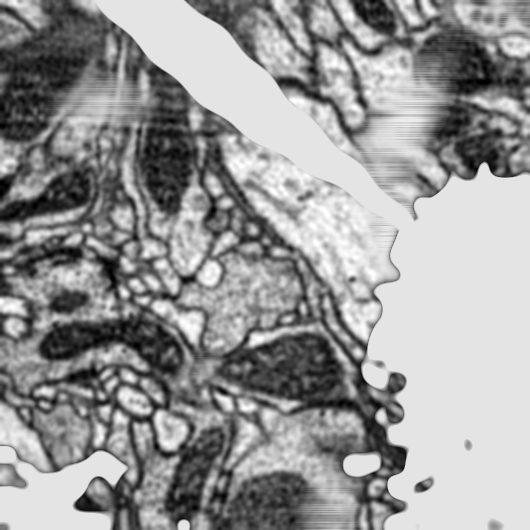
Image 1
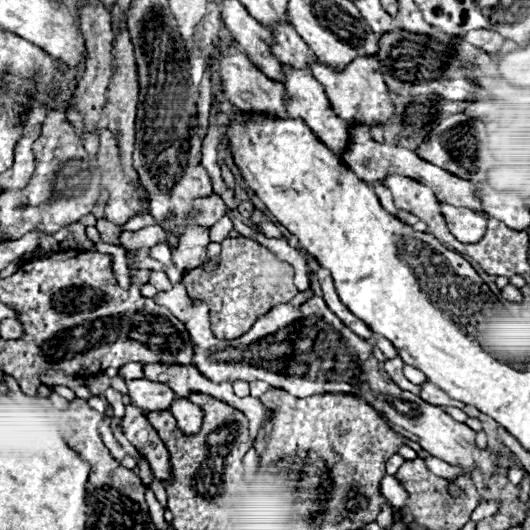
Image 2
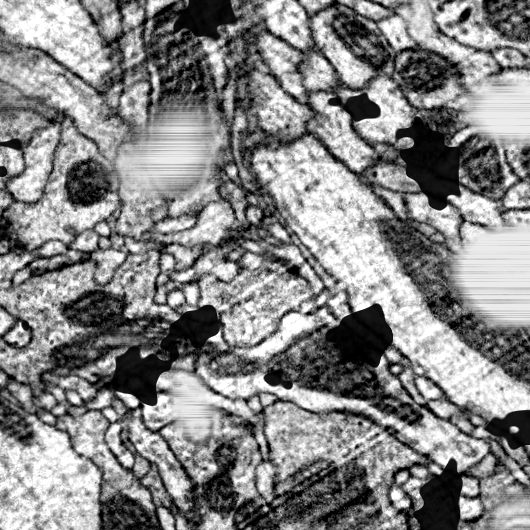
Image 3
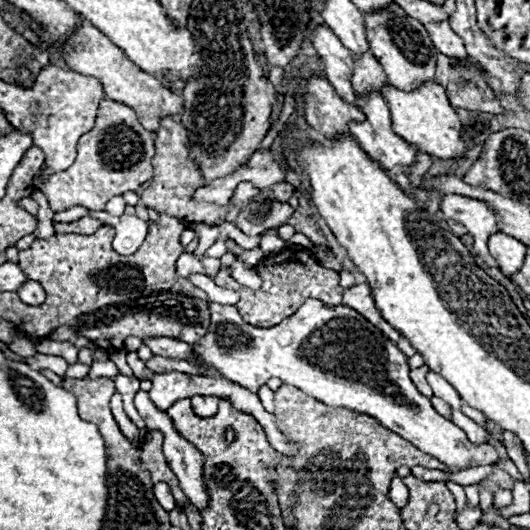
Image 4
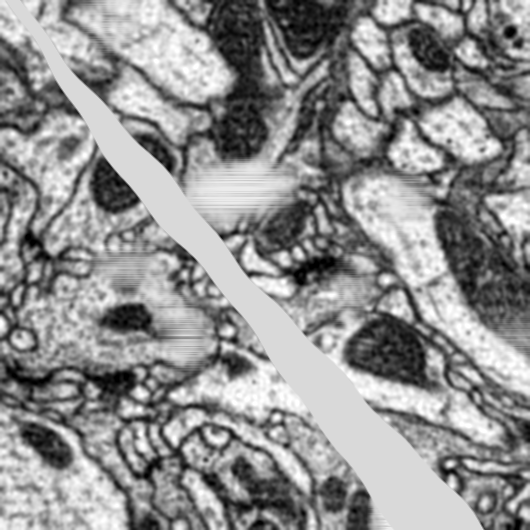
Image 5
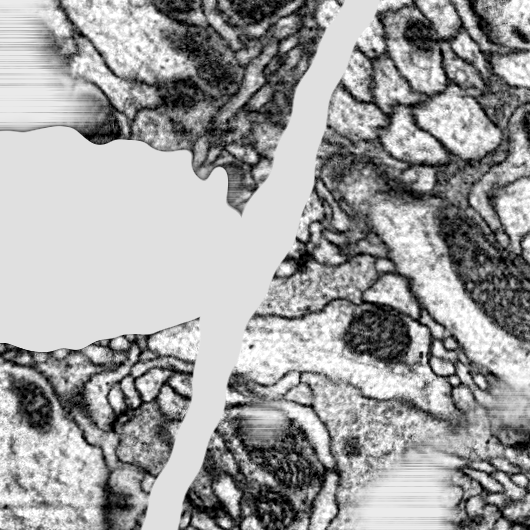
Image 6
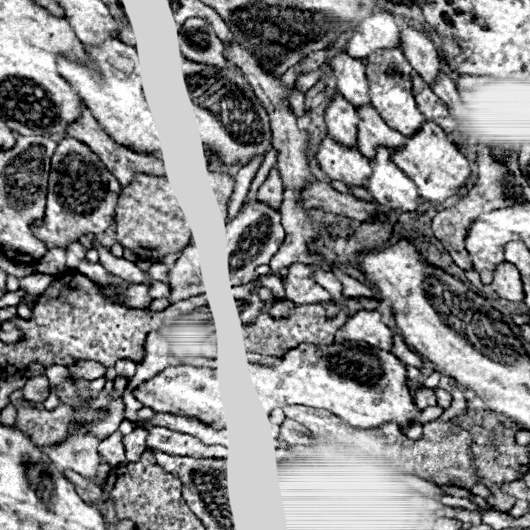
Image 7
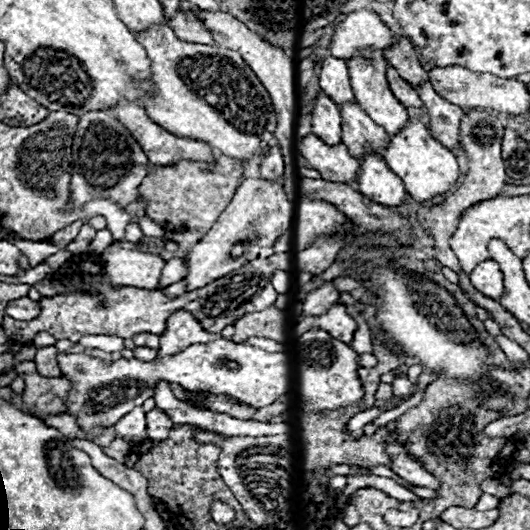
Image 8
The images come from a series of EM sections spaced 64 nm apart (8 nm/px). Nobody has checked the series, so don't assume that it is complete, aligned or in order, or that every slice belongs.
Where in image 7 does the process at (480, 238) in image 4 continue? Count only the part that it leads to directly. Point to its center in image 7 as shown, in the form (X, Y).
(485, 243)

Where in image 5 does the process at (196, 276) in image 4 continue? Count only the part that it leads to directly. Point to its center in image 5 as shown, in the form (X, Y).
(226, 330)

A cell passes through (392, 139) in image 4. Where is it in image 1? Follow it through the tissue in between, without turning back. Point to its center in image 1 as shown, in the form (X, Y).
(333, 77)

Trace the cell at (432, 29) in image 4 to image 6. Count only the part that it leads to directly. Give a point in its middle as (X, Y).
(462, 45)

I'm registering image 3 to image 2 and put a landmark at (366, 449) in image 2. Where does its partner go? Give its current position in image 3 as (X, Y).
(376, 460)

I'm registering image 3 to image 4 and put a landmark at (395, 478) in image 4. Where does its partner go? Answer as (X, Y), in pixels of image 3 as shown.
(394, 483)

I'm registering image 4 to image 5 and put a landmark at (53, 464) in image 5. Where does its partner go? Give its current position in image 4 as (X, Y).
(42, 425)

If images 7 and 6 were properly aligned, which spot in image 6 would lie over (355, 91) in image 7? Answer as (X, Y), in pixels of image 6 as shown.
(379, 55)

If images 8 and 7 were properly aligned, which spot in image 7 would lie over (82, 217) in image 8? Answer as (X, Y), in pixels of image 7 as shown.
(68, 242)

